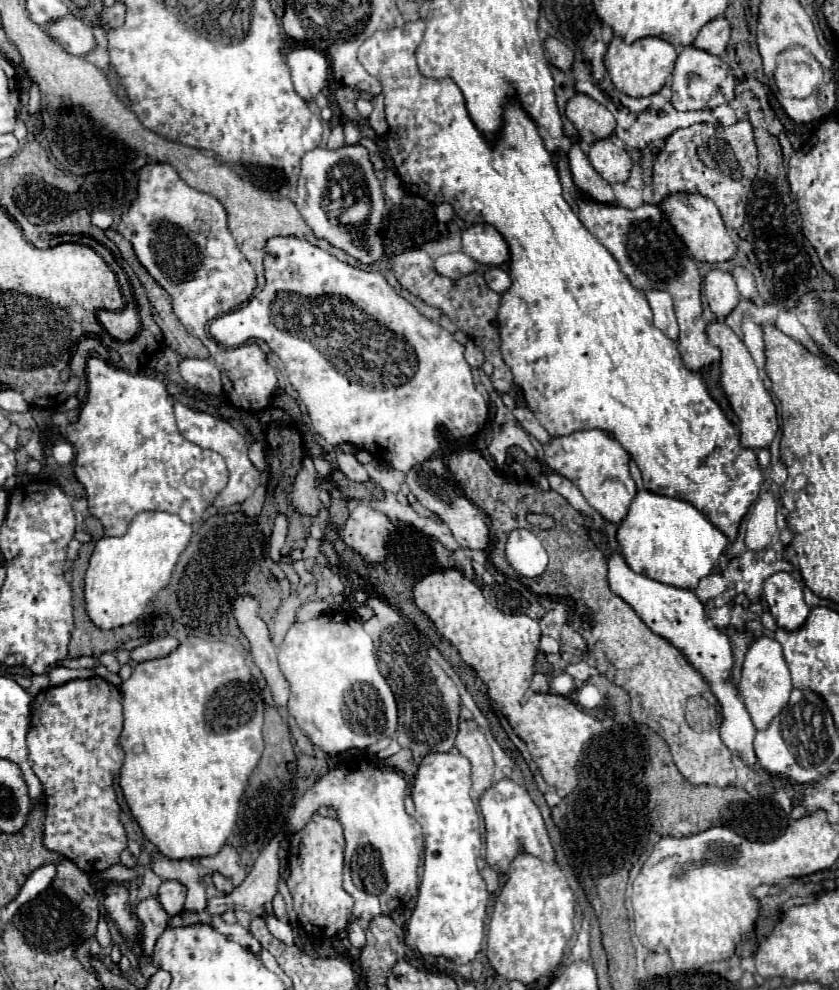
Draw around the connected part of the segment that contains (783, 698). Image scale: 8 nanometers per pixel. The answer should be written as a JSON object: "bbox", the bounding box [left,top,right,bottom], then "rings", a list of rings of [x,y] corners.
{"bbox":[739,635,793,731],"rings":[[[765,635],[755,639],[745,655],[745,661],[743,661],[739,691],[745,699],[745,707],[751,715],[751,719],[759,731],[767,729],[769,721],[787,705],[791,689],[793,689],[791,675],[789,675],[789,667],[785,663],[781,645],[773,637],[765,637]]]}

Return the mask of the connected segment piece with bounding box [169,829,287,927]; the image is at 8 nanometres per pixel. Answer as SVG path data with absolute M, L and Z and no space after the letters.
M283 829L283 831L281 831L281 833L279 833L279 835L277 835L277 837L261 851L261 855L259 855L259 859L255 861L251 873L247 875L247 879L245 879L239 887L235 887L229 895L223 895L223 897L211 897L211 899L207 901L207 907L205 907L201 913L185 913L185 911L183 911L181 915L171 917L171 919L169 919L169 927L197 925L197 923L211 923L211 917L223 915L223 911L229 911L229 909L233 909L233 911L243 909L243 911L249 911L249 913L253 913L253 915L257 915L257 917L263 917L265 913L273 915L271 899L273 899L273 895L277 893L277 881L279 881L279 859L277 859L277 851L279 851L279 843L281 843L285 831L287 831L287 829Z

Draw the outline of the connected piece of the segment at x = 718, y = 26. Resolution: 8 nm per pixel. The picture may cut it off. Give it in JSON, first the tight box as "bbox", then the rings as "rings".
{"bbox":[693,17,729,55],"rings":[[[717,17],[713,21],[709,21],[707,25],[701,27],[697,39],[693,41],[693,45],[697,49],[705,49],[707,53],[713,53],[713,55],[721,55],[727,47],[727,41],[729,41],[729,21],[725,17]]]}

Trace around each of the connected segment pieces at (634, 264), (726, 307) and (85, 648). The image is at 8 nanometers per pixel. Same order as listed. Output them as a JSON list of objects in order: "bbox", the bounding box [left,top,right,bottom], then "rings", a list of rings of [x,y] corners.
[{"bbox":[579,197,721,371],"rings":[[[579,197],[581,223],[609,249],[609,253],[621,265],[621,271],[629,277],[637,289],[661,289],[671,293],[675,303],[675,315],[681,329],[681,341],[677,351],[689,371],[699,371],[721,357],[721,351],[709,345],[705,335],[705,319],[701,317],[701,277],[695,261],[689,257],[683,241],[675,235],[673,227],[657,205],[641,205],[633,211],[619,205],[603,205]]]},{"bbox":[703,269,739,321],"rings":[[[711,269],[703,279],[703,289],[709,309],[715,313],[719,321],[723,321],[729,315],[729,311],[739,303],[739,291],[735,279],[727,271]]]},{"bbox":[69,543,137,657],"rings":[[[83,543],[79,549],[79,557],[73,563],[73,615],[75,615],[75,629],[71,633],[69,641],[69,657],[81,657],[81,655],[101,655],[107,651],[115,651],[119,645],[123,645],[127,639],[137,637],[137,625],[125,625],[117,631],[103,631],[91,623],[91,619],[85,613],[85,601],[83,601],[83,577],[87,571],[89,557],[93,553],[93,543]]]}]

